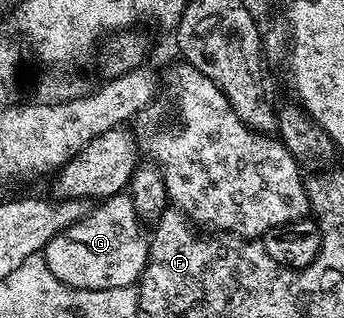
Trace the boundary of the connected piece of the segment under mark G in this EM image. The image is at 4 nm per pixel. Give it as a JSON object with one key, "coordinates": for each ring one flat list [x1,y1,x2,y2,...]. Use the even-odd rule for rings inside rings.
{"coordinates":[[126,192,101,199,88,216,52,236,44,251,53,278,77,290,134,286,142,277,149,255,150,234]]}

